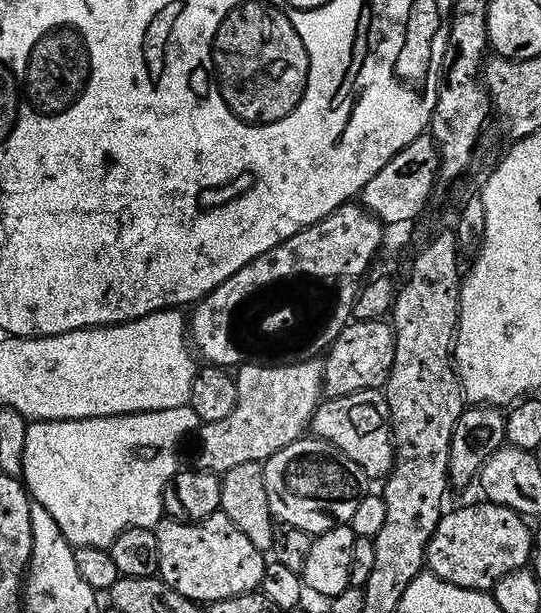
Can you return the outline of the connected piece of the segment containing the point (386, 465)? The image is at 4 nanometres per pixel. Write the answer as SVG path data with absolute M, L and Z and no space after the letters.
M382 390L358 391L345 399L331 399L324 402L315 415L315 420L311 422L311 431L314 438L325 439L335 447L340 447L345 454L357 465L363 468L364 476L382 480L394 468L396 464L396 447L392 438L391 406L387 404L387 396Z

